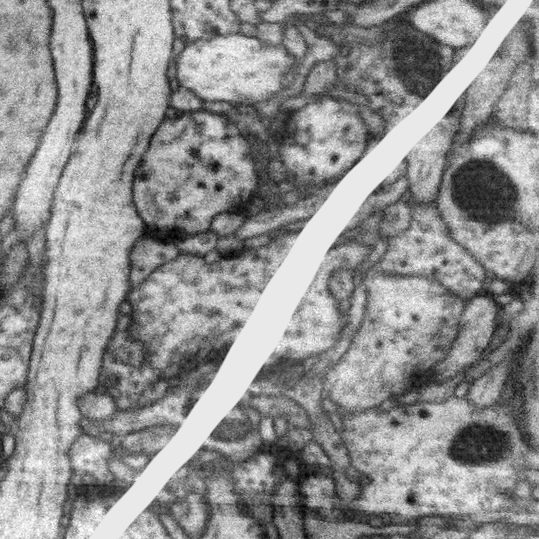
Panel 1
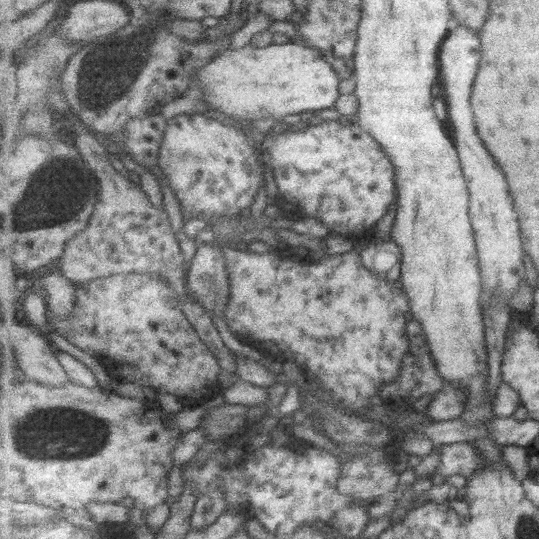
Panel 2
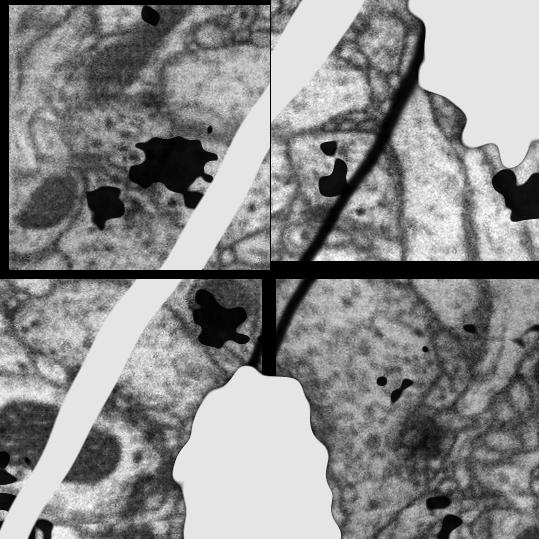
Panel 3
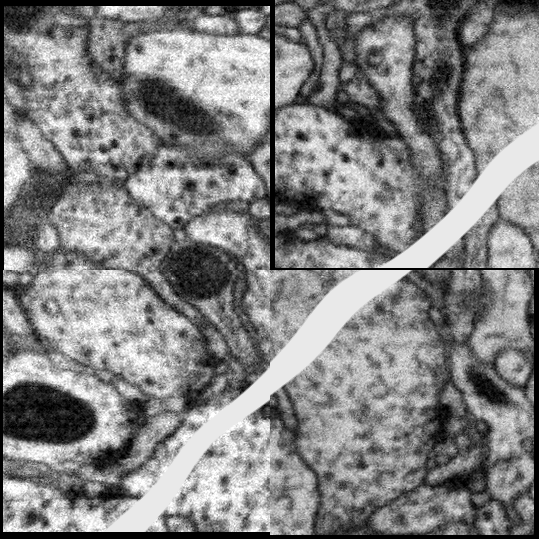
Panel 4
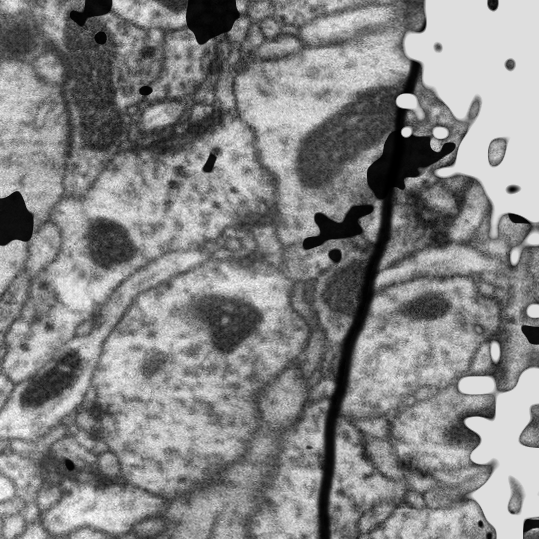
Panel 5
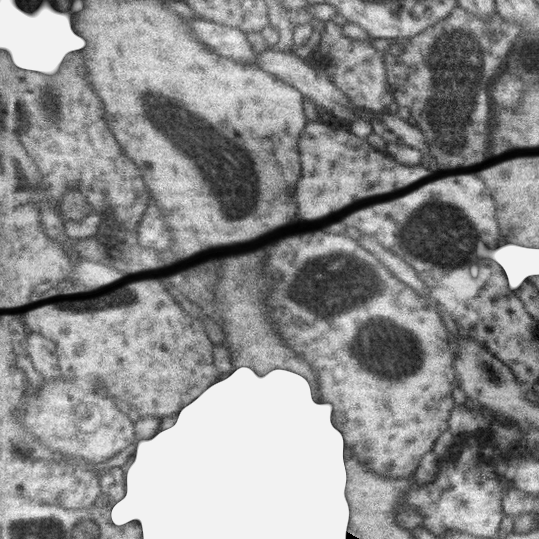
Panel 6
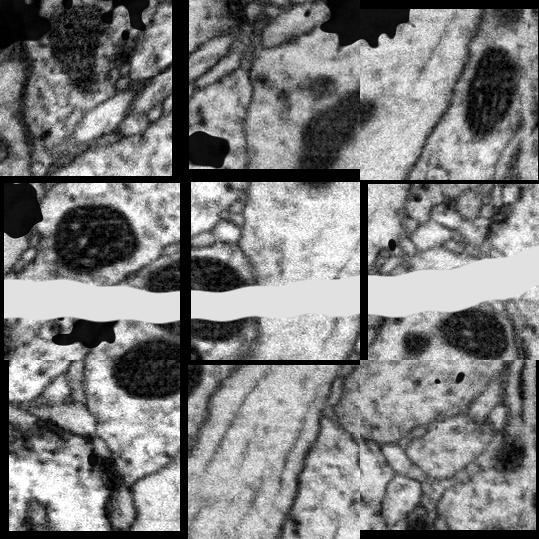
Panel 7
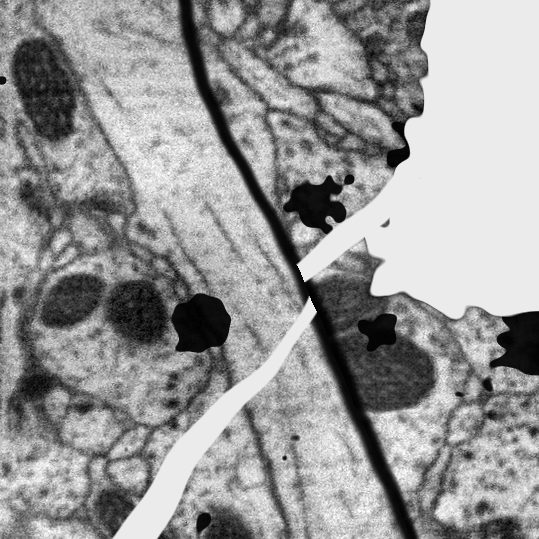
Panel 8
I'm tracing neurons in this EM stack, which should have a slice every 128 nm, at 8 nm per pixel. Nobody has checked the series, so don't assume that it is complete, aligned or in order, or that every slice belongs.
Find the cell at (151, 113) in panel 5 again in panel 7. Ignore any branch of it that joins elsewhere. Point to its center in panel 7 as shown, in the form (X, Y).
(105, 118)

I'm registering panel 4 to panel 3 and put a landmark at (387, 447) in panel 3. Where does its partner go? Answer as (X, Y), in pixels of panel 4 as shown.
(375, 435)

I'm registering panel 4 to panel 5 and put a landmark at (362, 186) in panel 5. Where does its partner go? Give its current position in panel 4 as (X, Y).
(180, 169)

